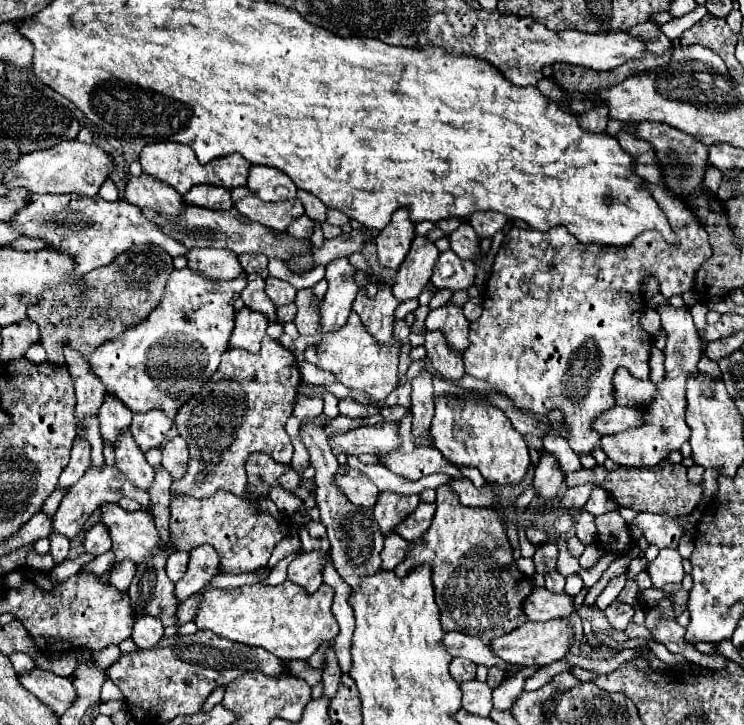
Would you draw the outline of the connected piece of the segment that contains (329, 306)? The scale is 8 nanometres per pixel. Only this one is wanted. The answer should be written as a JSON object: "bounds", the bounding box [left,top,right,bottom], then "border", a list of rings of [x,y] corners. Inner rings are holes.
{"bounds":[294,257,360,351],"border":[[[348,257],[334,259],[330,265],[326,265],[328,291],[326,291],[326,299],[324,299],[324,303],[320,307],[322,333],[314,335],[314,339],[298,337],[294,341],[296,349],[304,351],[308,345],[320,343],[324,333],[336,331],[336,329],[340,329],[348,321],[348,315],[352,311],[352,303],[354,303],[356,293],[360,289],[356,279],[354,279],[354,275],[356,275],[356,267],[350,265]]]}

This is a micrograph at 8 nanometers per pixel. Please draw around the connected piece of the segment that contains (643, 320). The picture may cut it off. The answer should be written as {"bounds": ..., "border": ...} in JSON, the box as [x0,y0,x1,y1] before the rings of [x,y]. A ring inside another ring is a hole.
{"bounds":[640,310,661,335],"border":[[[647,310],[640,318],[640,324],[650,335],[654,335],[658,329],[661,329],[661,319],[656,310]]]}

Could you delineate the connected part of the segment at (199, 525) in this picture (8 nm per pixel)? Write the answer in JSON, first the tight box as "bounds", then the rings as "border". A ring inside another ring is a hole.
{"bounds":[170,453,290,573],"border":[[[262,453],[250,455],[246,461],[248,481],[256,485],[246,501],[238,499],[230,491],[218,491],[210,499],[196,499],[190,495],[174,495],[170,503],[170,539],[178,551],[190,551],[198,545],[212,545],[220,555],[220,573],[252,573],[268,565],[274,545],[288,533],[290,519],[270,499],[268,489],[278,485],[278,477],[284,475],[290,465],[274,463]]]}

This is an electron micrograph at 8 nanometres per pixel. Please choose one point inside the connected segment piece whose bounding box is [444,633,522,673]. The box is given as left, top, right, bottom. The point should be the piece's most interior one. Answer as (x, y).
(460, 645)

